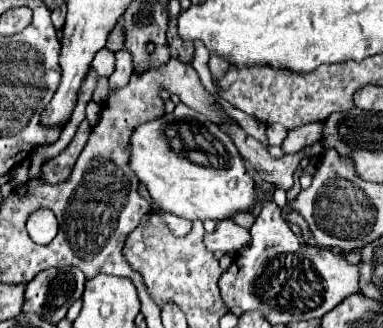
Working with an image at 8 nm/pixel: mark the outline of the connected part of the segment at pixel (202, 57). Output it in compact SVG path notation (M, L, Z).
M195 40L195 60L193 60L191 66L197 70L203 86L211 92L211 88L213 88L213 78L211 78L211 72L209 72L209 68L207 68L207 62L209 62L209 52L207 52L207 48L203 48L203 44L199 44L199 40Z

